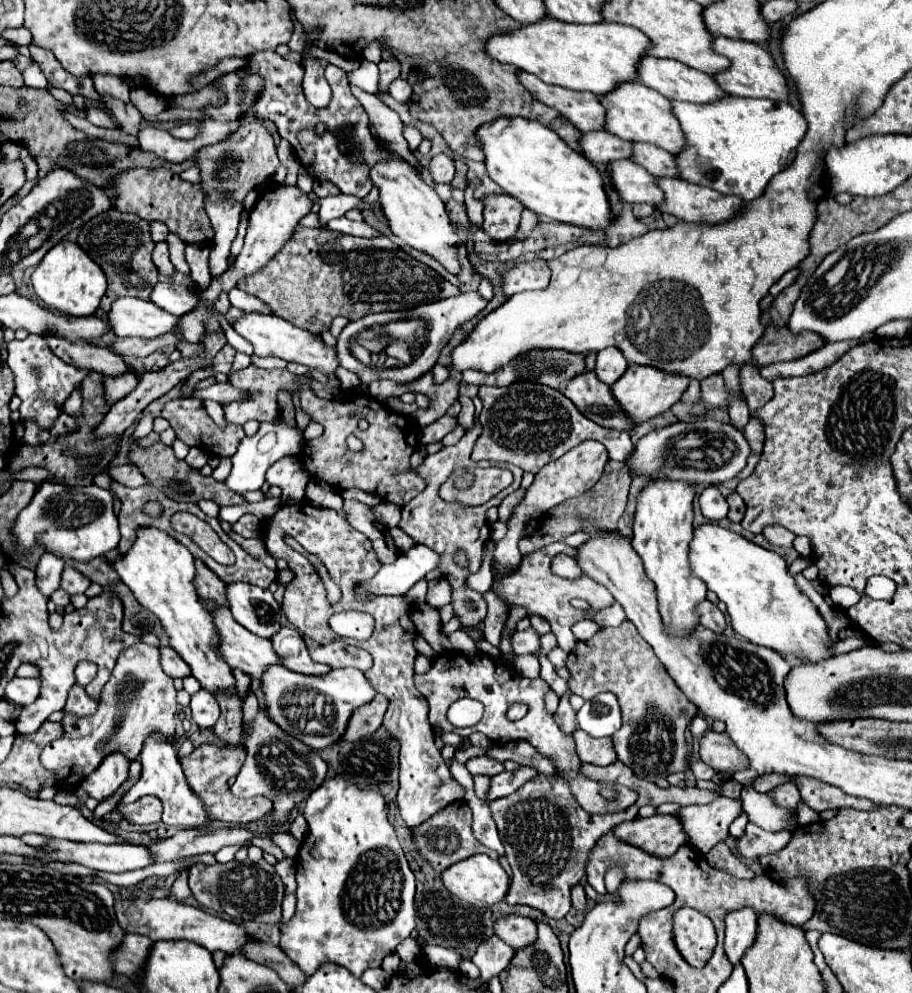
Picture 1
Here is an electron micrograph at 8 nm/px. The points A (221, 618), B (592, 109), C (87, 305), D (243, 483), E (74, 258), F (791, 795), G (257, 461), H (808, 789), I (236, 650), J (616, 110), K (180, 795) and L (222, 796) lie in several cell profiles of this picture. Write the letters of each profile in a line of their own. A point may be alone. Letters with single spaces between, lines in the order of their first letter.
A I
B
C E
D G
F
H
J
K
L

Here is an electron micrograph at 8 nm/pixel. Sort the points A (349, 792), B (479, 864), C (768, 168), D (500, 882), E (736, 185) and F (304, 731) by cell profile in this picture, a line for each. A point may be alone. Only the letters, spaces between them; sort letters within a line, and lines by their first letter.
A
B D
C E
F

